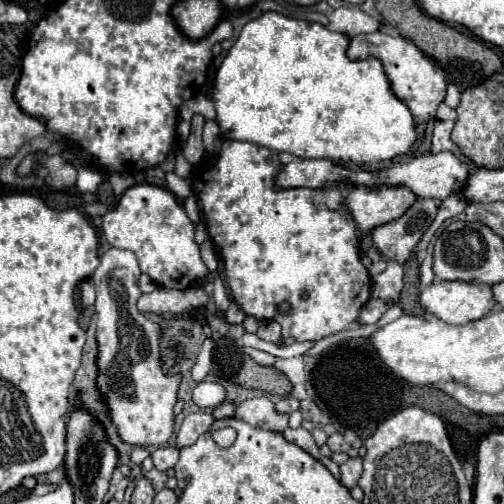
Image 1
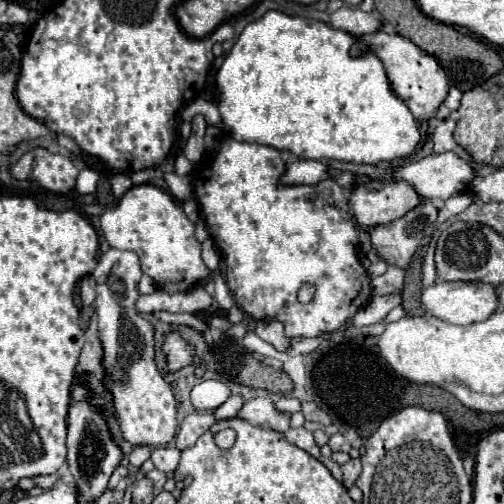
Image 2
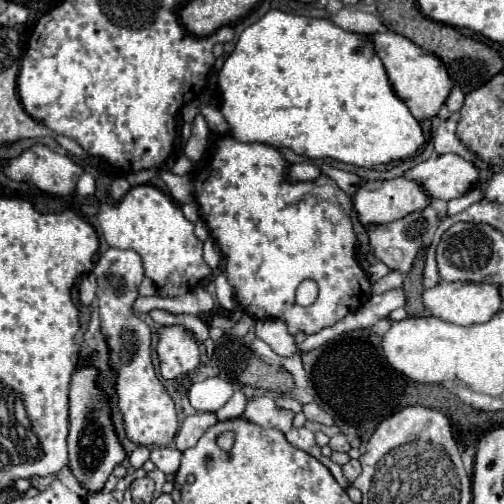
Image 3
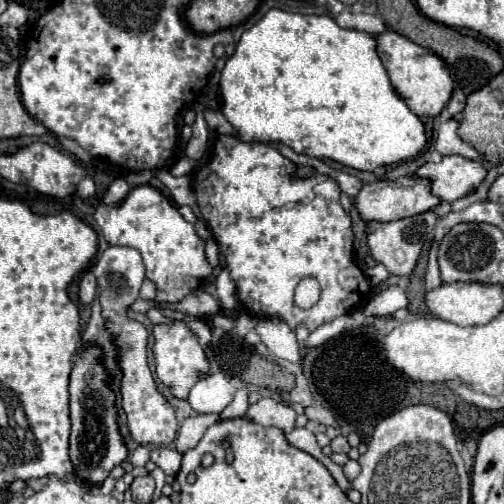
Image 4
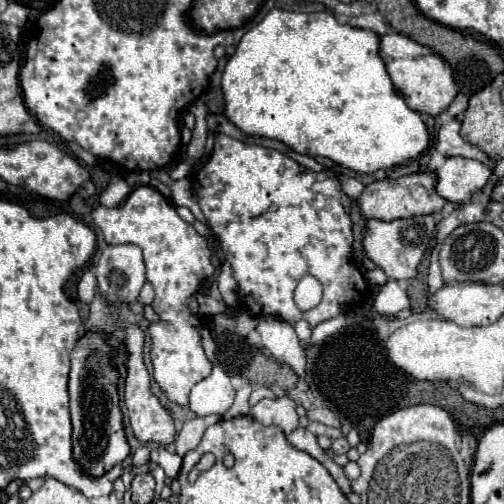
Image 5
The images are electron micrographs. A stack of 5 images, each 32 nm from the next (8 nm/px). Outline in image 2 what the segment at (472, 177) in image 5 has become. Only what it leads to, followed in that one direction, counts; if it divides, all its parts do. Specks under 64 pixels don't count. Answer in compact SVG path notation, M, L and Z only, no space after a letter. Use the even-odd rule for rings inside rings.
M454 152L430 154L392 172L394 180L408 182L424 200L448 200L450 196L458 196L468 188L472 176L472 166Z

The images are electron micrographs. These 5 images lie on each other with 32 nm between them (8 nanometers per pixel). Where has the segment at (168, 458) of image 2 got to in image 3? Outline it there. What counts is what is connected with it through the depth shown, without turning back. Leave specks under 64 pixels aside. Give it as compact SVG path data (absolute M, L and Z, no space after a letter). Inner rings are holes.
M156 448L151 451L150 460L164 472L174 474L180 466L182 453L175 448Z

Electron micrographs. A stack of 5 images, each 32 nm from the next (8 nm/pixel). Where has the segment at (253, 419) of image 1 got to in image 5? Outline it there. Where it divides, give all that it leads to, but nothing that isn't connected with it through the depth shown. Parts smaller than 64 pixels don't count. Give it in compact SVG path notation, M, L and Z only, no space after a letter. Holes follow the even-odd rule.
M280 396L276 400L264 398L256 406L250 408L248 416L258 420L264 426L278 426L284 434L290 434L298 428L298 414L296 414L296 402L288 396Z

